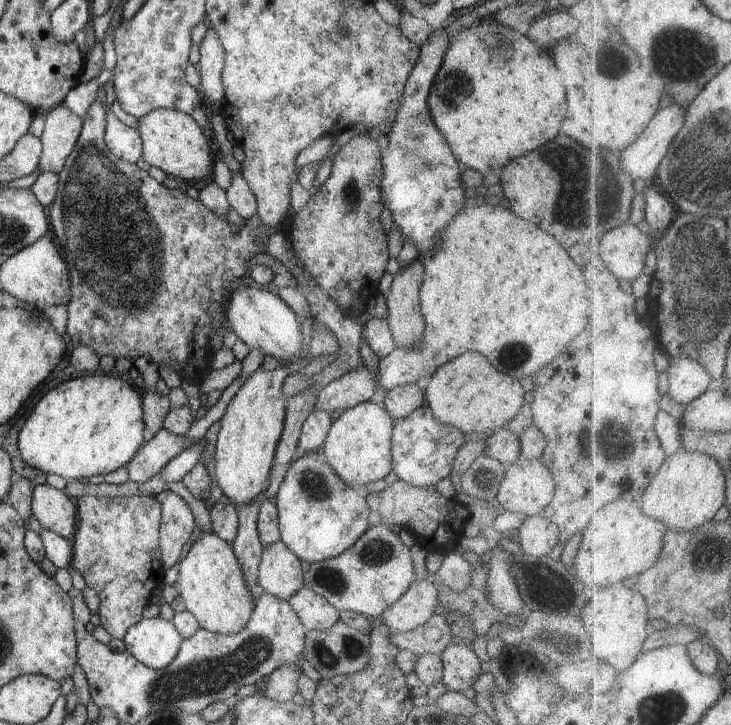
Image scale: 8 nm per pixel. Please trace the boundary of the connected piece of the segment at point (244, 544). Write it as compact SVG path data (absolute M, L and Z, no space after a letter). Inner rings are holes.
M262 495L245 505L235 505L238 511L239 525L237 535L231 542L234 554L243 570L247 589L254 601L257 601L265 593L257 579L258 567L264 549L258 534L257 516L263 500Z

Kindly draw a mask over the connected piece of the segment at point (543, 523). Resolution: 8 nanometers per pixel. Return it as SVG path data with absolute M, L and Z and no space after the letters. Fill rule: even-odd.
M542 515L526 517L518 529L518 538L525 554L533 556L547 555L559 541L560 531L552 518Z

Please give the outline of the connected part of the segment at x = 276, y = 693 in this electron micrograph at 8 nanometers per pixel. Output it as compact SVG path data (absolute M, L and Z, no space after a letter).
M282 665L268 676L265 696L273 701L290 701L300 692L299 677L301 668L298 665Z

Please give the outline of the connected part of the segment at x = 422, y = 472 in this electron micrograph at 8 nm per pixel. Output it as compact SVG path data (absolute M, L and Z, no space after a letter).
M424 404L393 423L391 470L397 474L398 479L415 487L436 485L439 480L450 476L452 463L464 443L464 433L461 430L452 425L440 424L430 407Z

